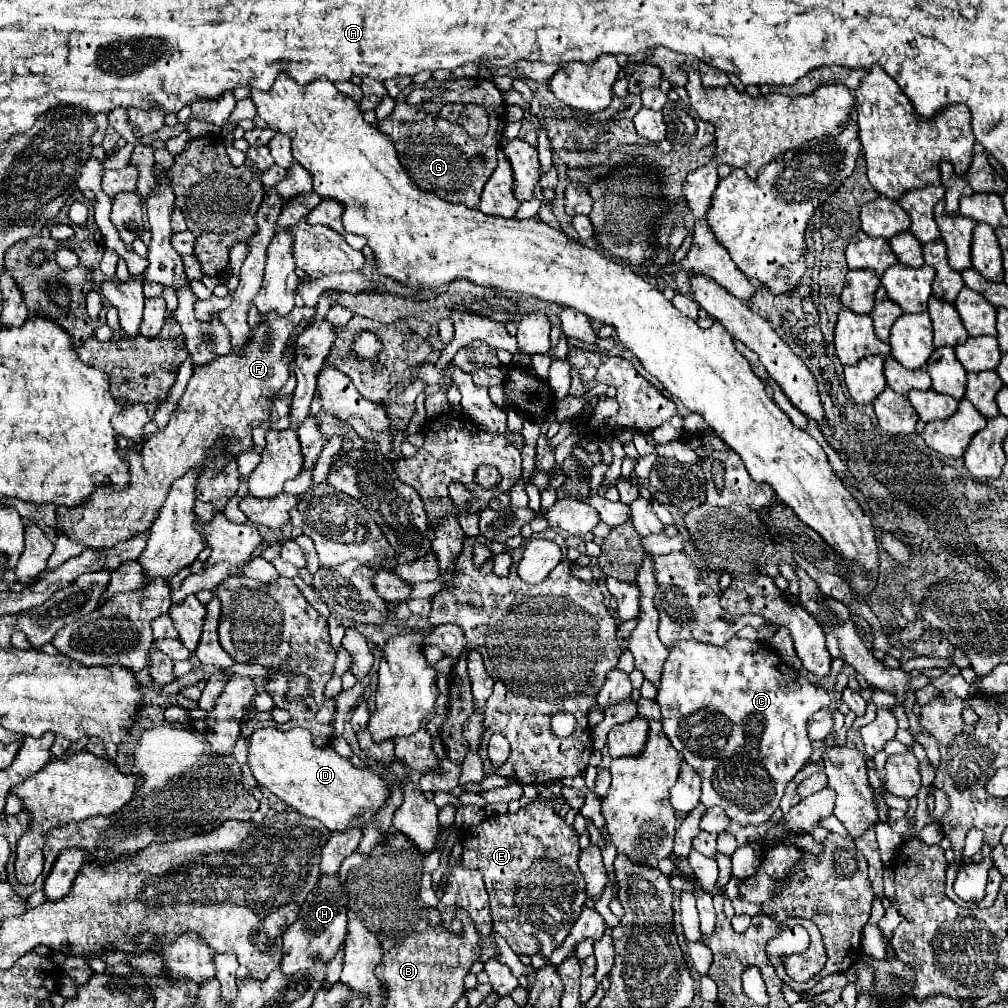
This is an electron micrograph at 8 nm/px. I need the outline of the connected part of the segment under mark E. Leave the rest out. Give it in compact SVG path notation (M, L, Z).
M535 799L517 813L483 819L467 829L463 865L481 869L491 905L493 931L505 937L517 955L541 955L547 961L565 941L587 899L577 867L579 835L553 809L551 801Z

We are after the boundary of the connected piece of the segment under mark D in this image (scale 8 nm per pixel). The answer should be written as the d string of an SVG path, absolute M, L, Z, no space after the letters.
M257 729L247 739L247 745L249 767L259 787L277 795L297 813L319 819L329 831L347 829L351 817L355 815L363 815L365 823L371 823L375 811L389 795L387 783L377 773L351 765L351 761L337 755L331 745L317 747L307 729Z

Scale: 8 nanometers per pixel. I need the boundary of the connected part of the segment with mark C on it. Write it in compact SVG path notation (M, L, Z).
M737 637L721 647L695 639L675 641L663 663L661 687L655 699L661 705L663 731L673 747L685 757L685 763L689 763L703 779L701 803L707 807L719 805L741 825L763 823L775 813L787 783L811 755L811 741L807 737L811 715L831 703L831 697L823 687L791 669L773 649L759 641Z

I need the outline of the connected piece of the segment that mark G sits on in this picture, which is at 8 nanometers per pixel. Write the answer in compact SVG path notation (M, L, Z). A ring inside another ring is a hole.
M471 77L471 79L449 79L449 81L429 81L427 87L443 87L449 89L447 95L441 97L441 103L449 101L459 101L459 103L479 103L481 107L487 109L489 113L489 131L487 137L481 141L475 141L469 137L469 133L451 121L443 121L437 115L437 109L427 111L425 105L421 107L409 107L405 103L405 97L413 87L403 89L397 99L395 99L395 109L391 111L389 117L383 121L377 121L377 129L383 133L389 133L391 141L395 143L395 149L399 153L399 159L403 167L407 169L409 177L425 191L437 193L437 197L453 201L453 203L463 203L467 207L477 207L479 197L483 191L483 185L491 177L491 173L497 169L497 149L499 149L499 139L505 129L505 101L501 97L501 91L495 89L495 85L487 79L481 77ZM477 153L481 153L487 161L479 163L473 159Z

